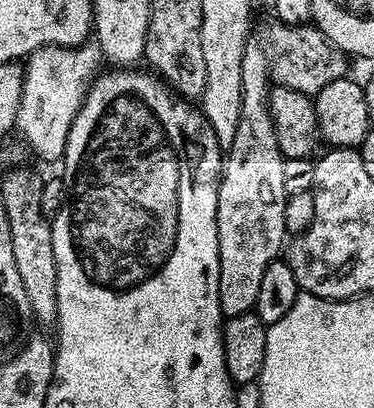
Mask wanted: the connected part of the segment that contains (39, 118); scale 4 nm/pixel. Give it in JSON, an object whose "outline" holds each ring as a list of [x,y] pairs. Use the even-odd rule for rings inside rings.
{"outline":[[[50,44],[39,47],[26,57],[16,129],[23,134],[34,154],[45,162],[58,163],[62,159],[69,127],[83,105],[91,81],[104,63],[102,51],[89,49]]]}

